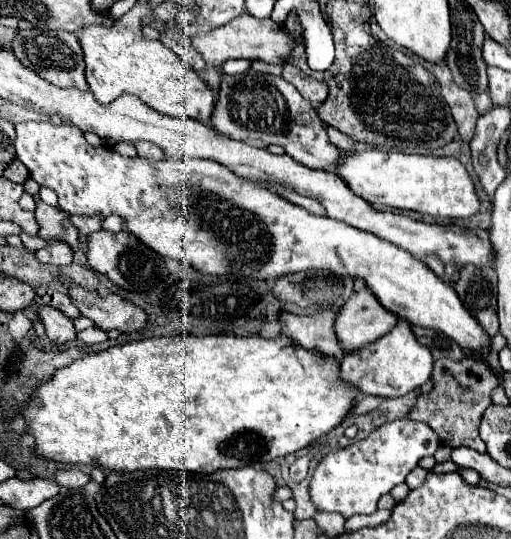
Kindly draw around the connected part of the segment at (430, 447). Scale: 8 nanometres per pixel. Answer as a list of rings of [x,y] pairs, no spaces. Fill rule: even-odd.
[[[408,417],[390,421],[372,431],[366,439],[328,453],[314,469],[308,487],[310,501],[318,511],[342,513],[344,517],[370,515],[376,511],[378,499],[390,493],[392,487],[404,483],[406,475],[418,465],[418,461],[434,455],[438,445],[440,441],[436,433],[432,433],[432,429],[422,421],[412,421]]]

